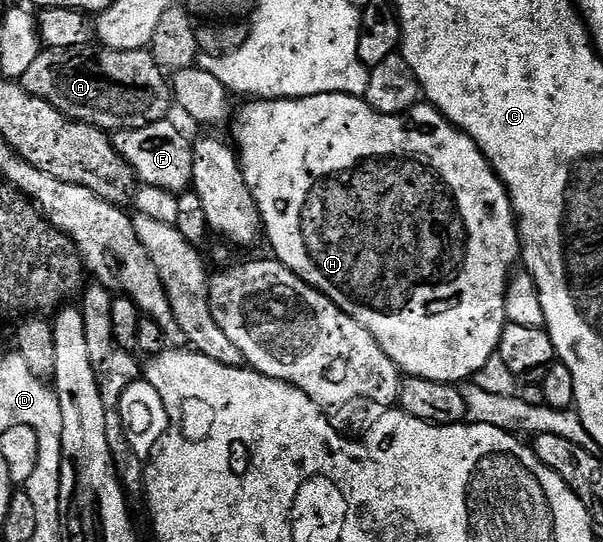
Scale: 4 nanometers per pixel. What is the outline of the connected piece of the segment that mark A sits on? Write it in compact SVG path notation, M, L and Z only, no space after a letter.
M44 48L18 81L26 92L46 100L72 121L85 122L105 132L146 128L146 124L165 121L168 109L174 106L169 79L148 48Z

